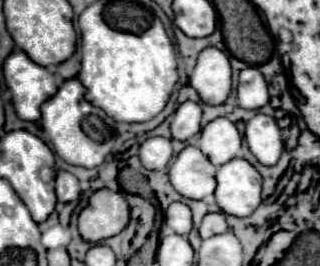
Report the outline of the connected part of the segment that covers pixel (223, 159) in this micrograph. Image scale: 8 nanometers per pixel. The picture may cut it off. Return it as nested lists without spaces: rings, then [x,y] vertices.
[[[216,118],[206,124],[200,134],[198,148],[210,158],[214,166],[222,166],[238,156],[242,138],[228,118]]]

